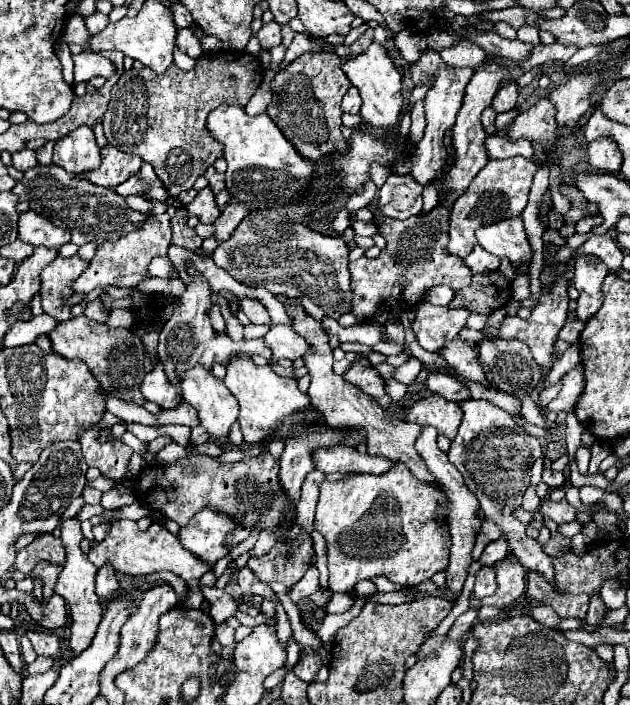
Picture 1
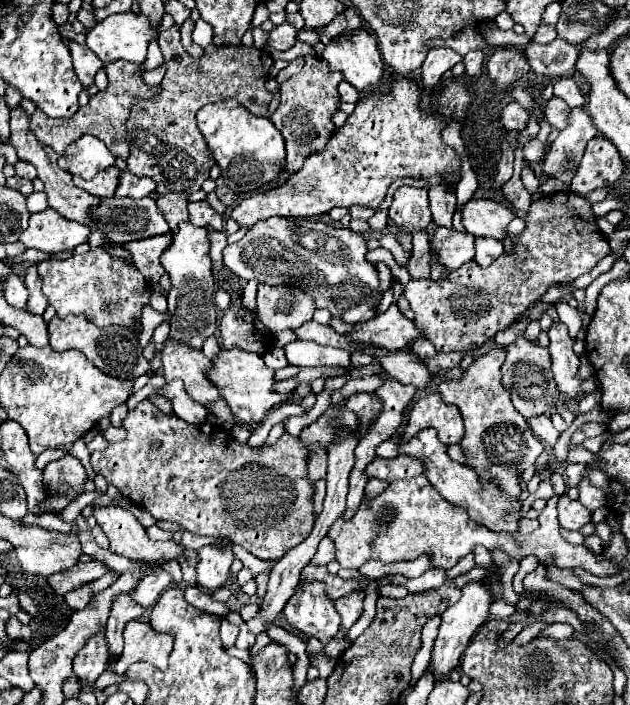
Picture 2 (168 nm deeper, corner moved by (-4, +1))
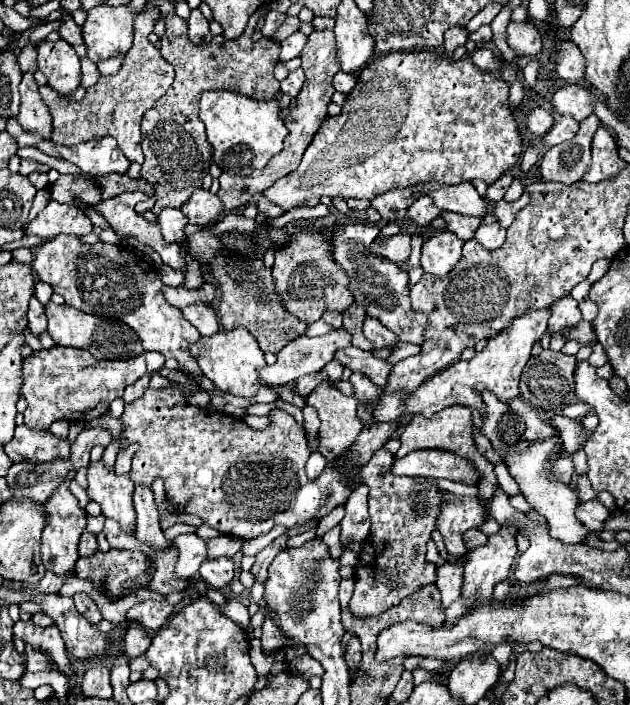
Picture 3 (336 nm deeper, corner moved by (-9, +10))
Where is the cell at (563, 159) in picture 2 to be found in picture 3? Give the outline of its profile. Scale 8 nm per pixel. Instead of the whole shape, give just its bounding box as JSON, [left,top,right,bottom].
[540,114,598,184]

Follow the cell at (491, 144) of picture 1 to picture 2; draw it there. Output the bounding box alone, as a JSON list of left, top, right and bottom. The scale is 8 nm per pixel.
[523,139,551,163]

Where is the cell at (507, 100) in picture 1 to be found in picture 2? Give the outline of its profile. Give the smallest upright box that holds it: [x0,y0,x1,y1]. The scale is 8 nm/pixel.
[501,103,529,133]

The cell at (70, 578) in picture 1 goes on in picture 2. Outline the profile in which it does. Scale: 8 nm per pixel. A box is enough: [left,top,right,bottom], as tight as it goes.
[73,633,107,687]

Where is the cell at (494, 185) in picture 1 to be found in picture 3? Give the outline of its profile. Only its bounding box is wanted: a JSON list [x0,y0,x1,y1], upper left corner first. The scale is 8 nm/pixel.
[422,230,464,276]

